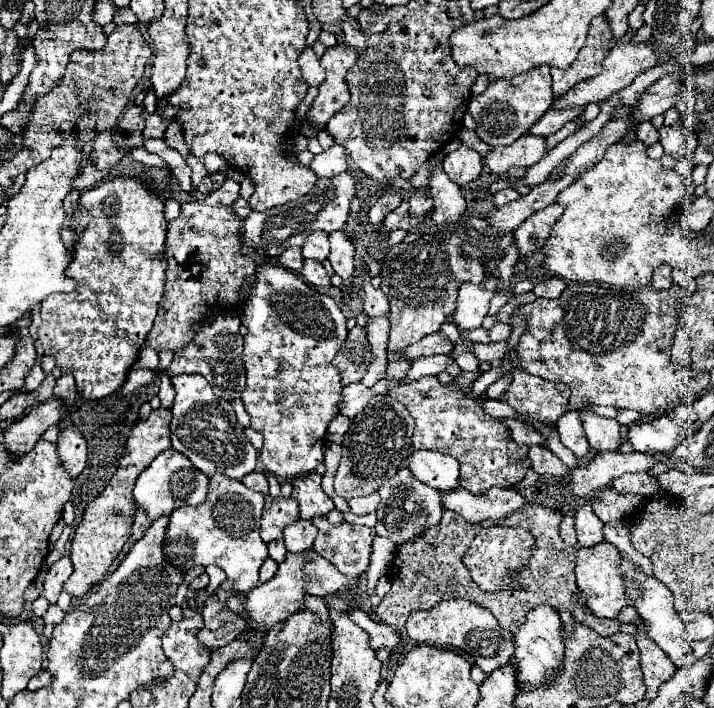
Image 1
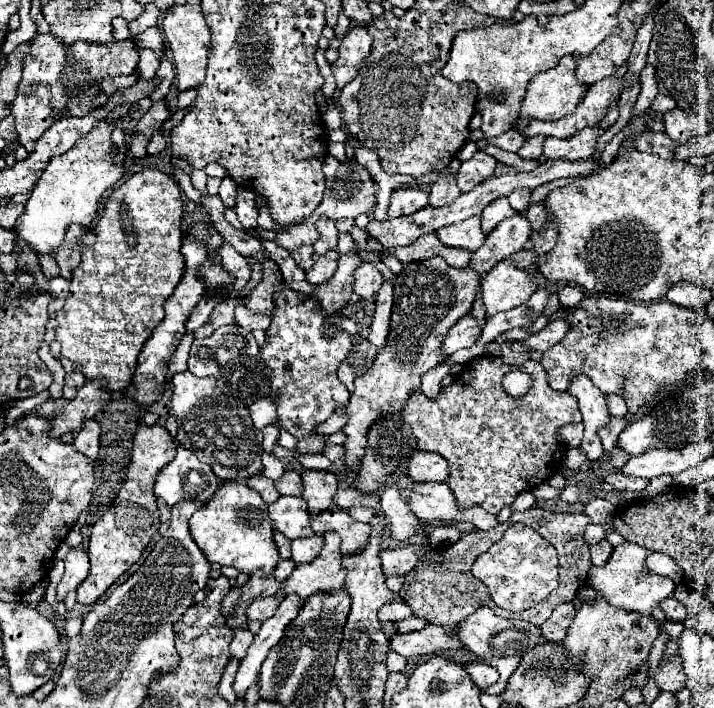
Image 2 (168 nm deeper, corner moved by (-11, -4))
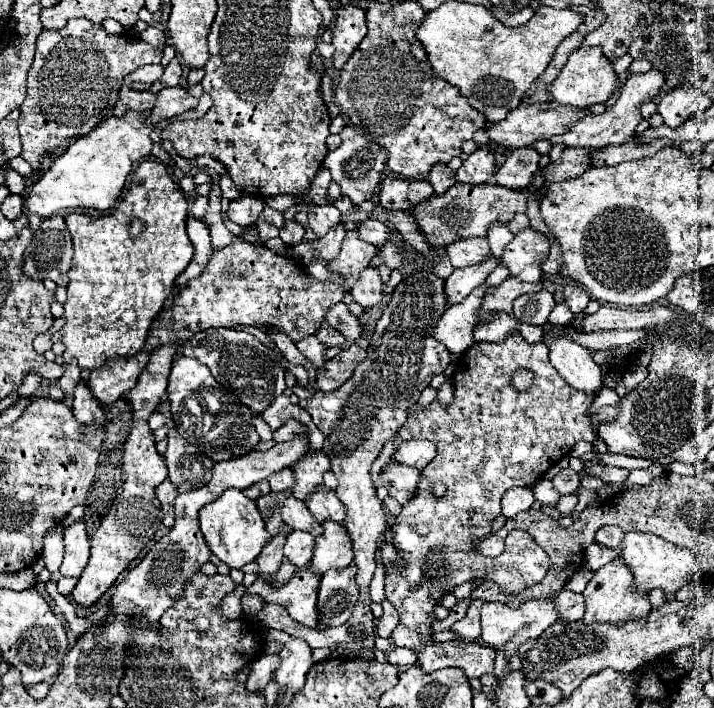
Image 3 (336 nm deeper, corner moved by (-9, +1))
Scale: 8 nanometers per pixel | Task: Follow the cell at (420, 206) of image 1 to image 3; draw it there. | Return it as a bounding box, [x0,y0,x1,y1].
[428,165,456,193]

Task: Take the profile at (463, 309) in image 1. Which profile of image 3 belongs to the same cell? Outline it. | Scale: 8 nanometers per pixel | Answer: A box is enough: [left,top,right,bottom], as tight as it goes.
[502,229,548,283]

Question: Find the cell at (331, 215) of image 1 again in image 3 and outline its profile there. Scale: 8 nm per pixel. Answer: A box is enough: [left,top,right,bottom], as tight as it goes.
[324,127,386,205]

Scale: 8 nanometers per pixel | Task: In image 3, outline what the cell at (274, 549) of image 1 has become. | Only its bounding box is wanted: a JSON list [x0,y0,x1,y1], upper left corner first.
[256,493,292,537]

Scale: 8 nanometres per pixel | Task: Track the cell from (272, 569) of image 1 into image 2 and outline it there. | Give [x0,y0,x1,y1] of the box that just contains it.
[274,560,296,582]

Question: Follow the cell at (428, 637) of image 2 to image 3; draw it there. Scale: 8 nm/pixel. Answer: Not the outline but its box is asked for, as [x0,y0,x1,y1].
[450,599,484,641]

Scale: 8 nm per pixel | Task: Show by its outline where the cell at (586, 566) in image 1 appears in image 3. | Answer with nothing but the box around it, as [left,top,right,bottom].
[618,533,698,593]

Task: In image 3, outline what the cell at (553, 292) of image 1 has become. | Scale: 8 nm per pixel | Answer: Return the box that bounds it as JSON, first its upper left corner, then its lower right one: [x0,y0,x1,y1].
[564,283,590,315]

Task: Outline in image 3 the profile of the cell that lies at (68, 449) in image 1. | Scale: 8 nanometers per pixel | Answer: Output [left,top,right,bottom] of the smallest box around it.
[72,381,104,429]

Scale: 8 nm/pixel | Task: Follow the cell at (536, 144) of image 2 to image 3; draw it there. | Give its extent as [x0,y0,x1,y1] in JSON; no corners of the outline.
[496,147,540,189]

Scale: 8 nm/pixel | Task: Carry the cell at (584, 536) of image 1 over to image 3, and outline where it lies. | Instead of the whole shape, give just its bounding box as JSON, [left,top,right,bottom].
[586,543,618,571]

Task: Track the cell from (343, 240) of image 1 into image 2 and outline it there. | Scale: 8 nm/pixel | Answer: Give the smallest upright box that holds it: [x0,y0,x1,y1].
[354,264,382,300]

